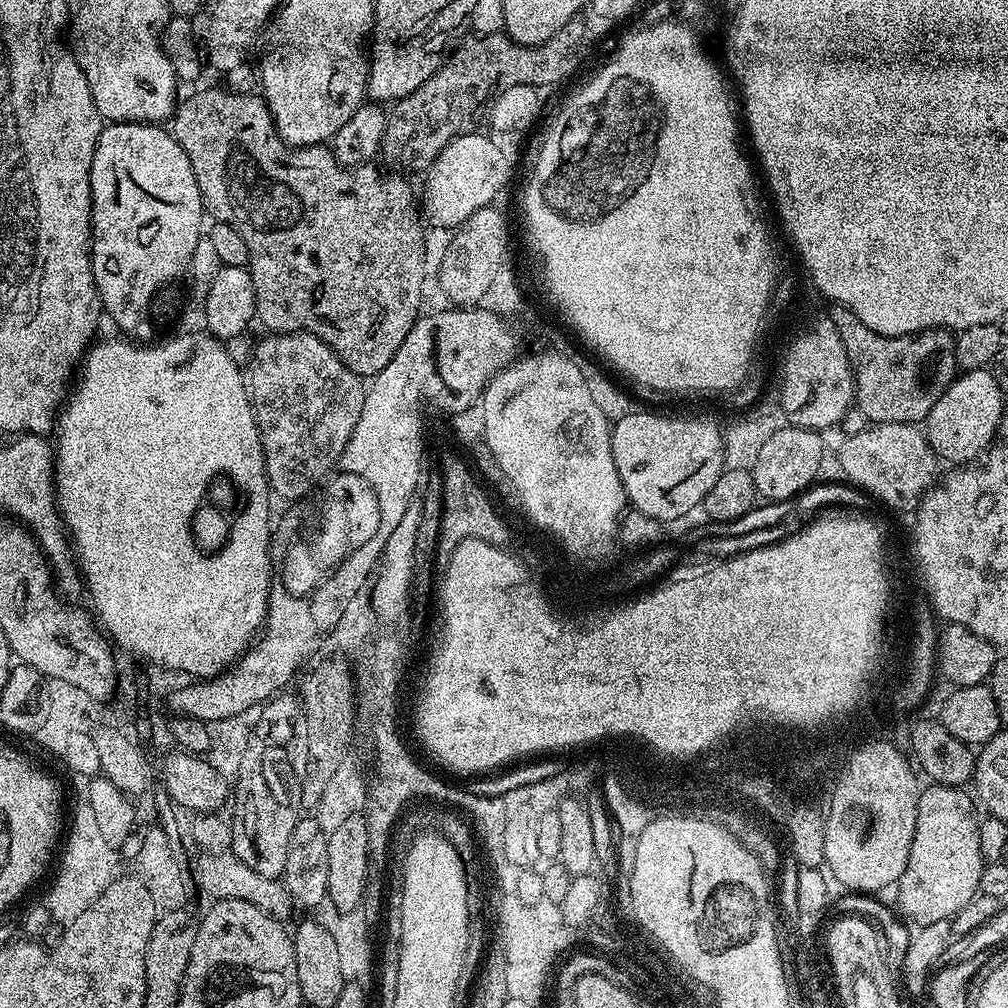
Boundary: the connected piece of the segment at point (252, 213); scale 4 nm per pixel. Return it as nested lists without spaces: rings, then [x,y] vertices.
[[[223,87],[208,88],[205,92],[196,92],[189,100],[181,99],[178,107],[170,120],[170,131],[176,137],[177,142],[182,146],[182,150],[186,150],[186,158],[190,158],[190,166],[194,170],[194,178],[198,182],[198,190],[204,199],[204,206],[207,215],[213,221],[229,224],[234,226],[234,230],[238,230],[238,234],[242,234],[242,238],[246,238],[246,246],[250,246],[250,258],[248,259],[247,270],[252,275],[254,282],[254,294],[256,295],[256,314],[255,319],[261,320],[262,323],[268,327],[267,331],[272,334],[279,334],[282,332],[309,332],[317,336],[322,342],[326,342],[338,354],[338,358],[342,358],[342,362],[346,362],[346,366],[350,370],[354,370],[354,374],[361,378],[371,378],[376,376],[384,367],[386,362],[390,362],[390,358],[394,358],[394,354],[398,354],[398,346],[402,346],[402,342],[406,342],[406,334],[410,334],[410,330],[415,326],[417,320],[422,315],[420,303],[425,303],[426,292],[424,296],[424,263],[428,260],[428,251],[430,250],[428,244],[421,244],[418,232],[410,232],[410,224],[406,226],[406,218],[410,218],[411,193],[414,191],[413,185],[408,185],[408,180],[404,176],[395,176],[392,172],[379,172],[375,168],[375,163],[364,163],[355,170],[349,170],[347,167],[340,164],[336,160],[336,156],[331,147],[324,144],[311,144],[308,148],[293,148],[285,144],[284,139],[276,133],[276,123],[272,120],[272,111],[268,109],[268,104],[259,95],[245,94],[243,92],[230,92]]]

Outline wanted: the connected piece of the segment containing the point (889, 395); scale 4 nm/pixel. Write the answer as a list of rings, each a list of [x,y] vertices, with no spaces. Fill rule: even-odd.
[[[831,305],[830,319],[846,346],[856,381],[855,407],[872,424],[915,424],[927,420],[934,402],[958,375],[956,336],[946,328],[927,328],[909,336],[883,336],[866,326],[846,306]]]

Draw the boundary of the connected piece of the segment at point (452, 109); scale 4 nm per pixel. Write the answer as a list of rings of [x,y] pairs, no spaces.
[[[570,24],[559,39],[549,39],[545,44],[519,44],[514,42],[506,34],[494,36],[477,36],[465,39],[452,49],[444,65],[414,94],[395,101],[387,113],[388,121],[385,126],[385,134],[382,145],[382,156],[385,156],[392,164],[401,164],[404,168],[420,168],[426,170],[434,162],[435,156],[452,139],[460,135],[469,135],[477,131],[476,123],[480,120],[480,111],[491,105],[497,93],[510,90],[510,86],[519,84],[532,84],[535,88],[547,90],[551,84],[560,84],[576,67],[579,66],[581,52],[581,36],[584,36],[580,24]]]

